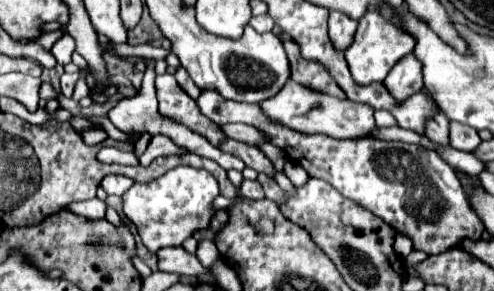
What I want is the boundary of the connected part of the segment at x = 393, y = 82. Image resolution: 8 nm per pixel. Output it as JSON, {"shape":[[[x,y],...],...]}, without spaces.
{"shape":[[[410,54],[408,58],[404,58],[404,62],[398,62],[390,74],[384,80],[384,86],[388,88],[388,92],[392,94],[392,98],[396,102],[404,102],[406,98],[410,98],[412,94],[420,92],[422,86],[422,72],[420,72],[420,62],[416,62],[414,54]]]}

